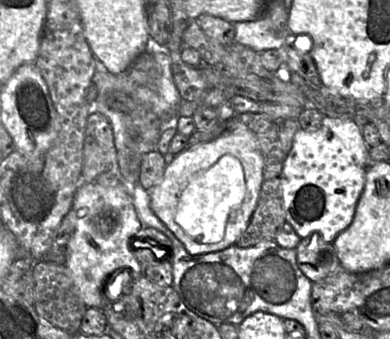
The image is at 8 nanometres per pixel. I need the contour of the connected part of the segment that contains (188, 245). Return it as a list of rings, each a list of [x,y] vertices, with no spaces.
[[[237,125],[219,137],[200,143],[170,159],[162,179],[151,189],[151,209],[174,233],[191,255],[221,251],[235,245],[246,230],[256,208],[263,182],[264,160],[255,134]]]

